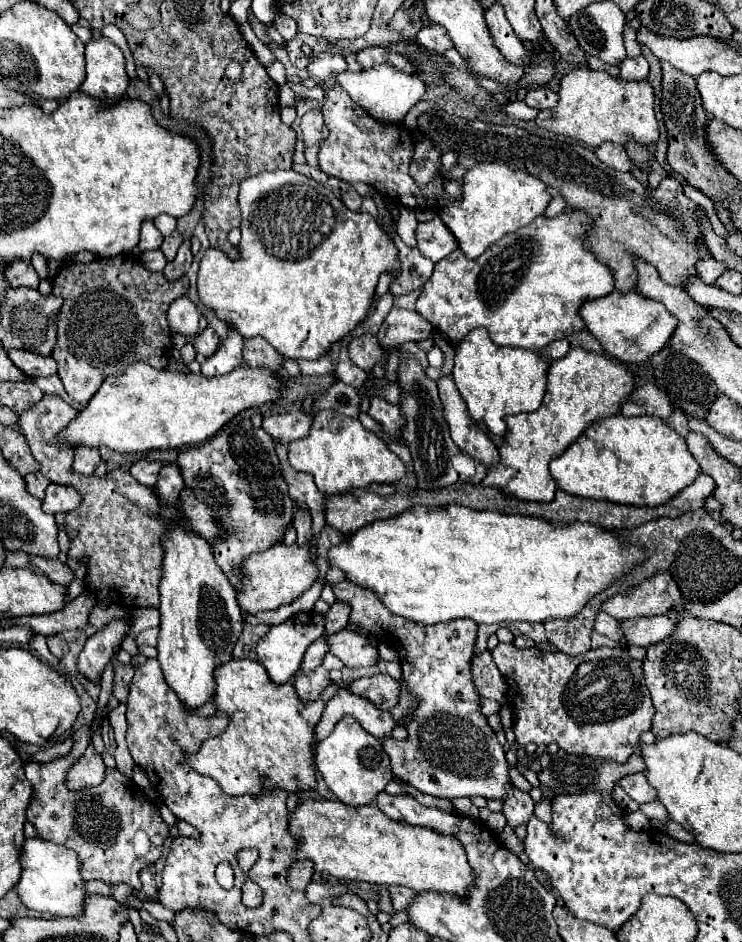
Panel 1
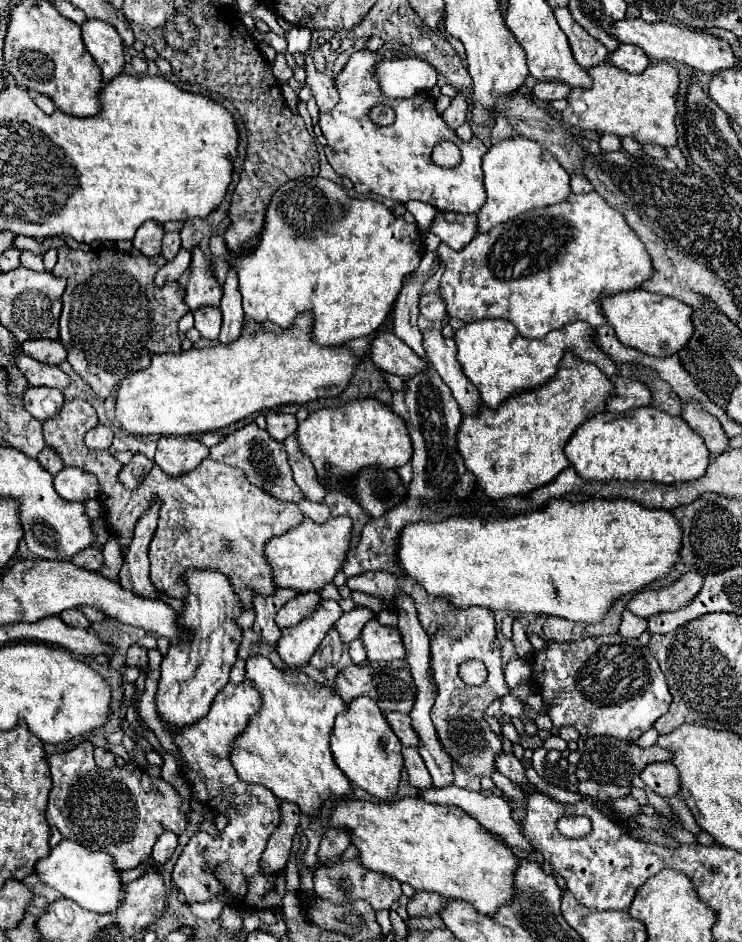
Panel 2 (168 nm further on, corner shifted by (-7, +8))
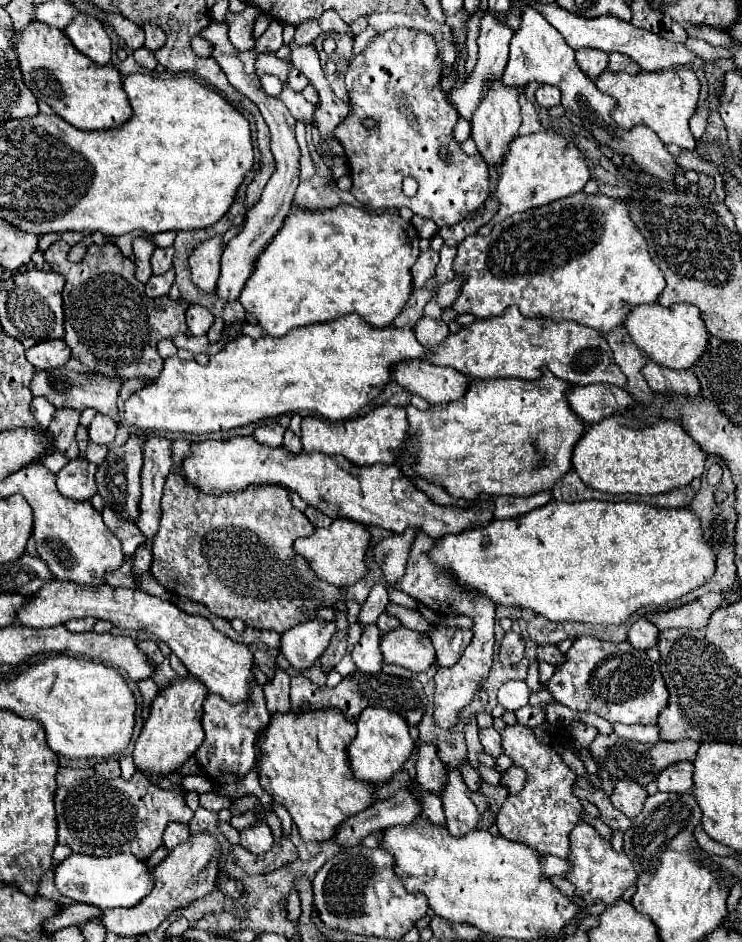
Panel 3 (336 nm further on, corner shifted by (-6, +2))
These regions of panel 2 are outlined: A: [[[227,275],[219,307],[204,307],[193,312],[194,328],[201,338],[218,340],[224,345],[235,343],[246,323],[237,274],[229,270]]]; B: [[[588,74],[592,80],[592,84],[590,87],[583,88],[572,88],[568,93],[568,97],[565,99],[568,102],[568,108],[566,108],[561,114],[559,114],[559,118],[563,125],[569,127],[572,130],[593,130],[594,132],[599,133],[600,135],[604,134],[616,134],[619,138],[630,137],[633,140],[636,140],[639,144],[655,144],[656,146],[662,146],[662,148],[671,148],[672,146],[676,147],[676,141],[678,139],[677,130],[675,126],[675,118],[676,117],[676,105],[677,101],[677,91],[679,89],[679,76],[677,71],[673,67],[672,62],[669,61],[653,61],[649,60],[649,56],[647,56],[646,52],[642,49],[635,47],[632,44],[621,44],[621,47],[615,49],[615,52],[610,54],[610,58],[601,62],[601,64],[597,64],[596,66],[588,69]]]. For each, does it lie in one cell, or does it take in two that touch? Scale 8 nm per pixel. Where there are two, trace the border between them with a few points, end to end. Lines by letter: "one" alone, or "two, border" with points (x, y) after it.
A: two, border (219, 307), (222, 321), (217, 336), (218, 339)
B: two, border (609, 59), (618, 67), (632, 73), (640, 73), (652, 62)

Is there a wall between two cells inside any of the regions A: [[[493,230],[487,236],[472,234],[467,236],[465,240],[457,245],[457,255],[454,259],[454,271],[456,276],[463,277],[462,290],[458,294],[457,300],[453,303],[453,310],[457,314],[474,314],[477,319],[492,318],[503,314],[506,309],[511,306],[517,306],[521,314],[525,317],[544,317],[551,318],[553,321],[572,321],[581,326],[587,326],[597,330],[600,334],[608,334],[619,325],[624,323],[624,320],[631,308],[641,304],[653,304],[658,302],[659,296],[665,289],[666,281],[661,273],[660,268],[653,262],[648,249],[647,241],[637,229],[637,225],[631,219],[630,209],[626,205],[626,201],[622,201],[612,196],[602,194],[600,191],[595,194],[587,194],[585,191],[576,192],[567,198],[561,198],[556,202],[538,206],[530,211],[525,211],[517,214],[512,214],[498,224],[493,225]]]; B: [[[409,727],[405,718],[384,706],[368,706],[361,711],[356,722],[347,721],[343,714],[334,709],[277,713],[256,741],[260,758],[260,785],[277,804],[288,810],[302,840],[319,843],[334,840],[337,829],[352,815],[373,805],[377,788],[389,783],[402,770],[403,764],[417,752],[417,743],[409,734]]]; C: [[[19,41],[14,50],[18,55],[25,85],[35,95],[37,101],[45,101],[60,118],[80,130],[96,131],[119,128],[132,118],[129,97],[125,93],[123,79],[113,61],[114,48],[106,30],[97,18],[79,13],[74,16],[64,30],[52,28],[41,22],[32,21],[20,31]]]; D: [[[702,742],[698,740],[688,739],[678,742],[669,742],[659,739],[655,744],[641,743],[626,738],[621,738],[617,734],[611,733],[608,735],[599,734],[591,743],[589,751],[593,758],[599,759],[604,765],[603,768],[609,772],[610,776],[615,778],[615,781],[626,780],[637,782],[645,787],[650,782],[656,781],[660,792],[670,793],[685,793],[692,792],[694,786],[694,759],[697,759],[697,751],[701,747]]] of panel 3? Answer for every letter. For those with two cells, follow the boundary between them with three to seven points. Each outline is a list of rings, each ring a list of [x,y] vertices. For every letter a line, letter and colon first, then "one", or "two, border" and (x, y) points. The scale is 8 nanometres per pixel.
A: one
B: two, border (356, 722), (356, 733), (347, 746), (349, 769), (359, 780), (369, 782), (376, 788)
C: two, border (62, 30), (76, 49), (99, 64), (111, 63)
D: two, border (692, 762), (690, 760), (676, 761), (666, 767), (657, 776), (656, 780)

